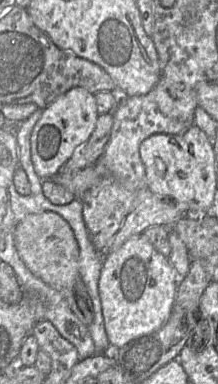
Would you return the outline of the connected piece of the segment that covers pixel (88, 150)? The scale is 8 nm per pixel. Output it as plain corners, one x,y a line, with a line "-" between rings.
113,112
98,115
90,137
75,148
72,156
62,166
61,172
77,171
95,164
110,139
112,125

